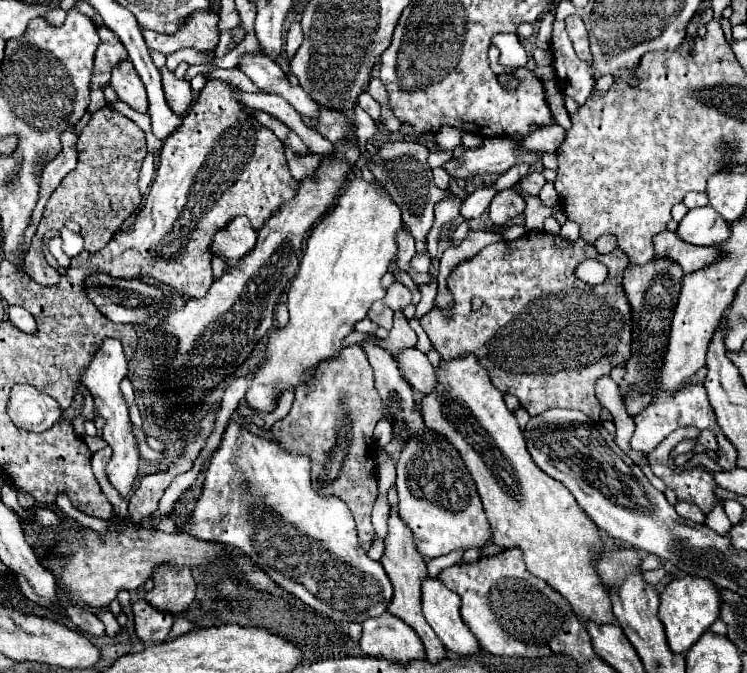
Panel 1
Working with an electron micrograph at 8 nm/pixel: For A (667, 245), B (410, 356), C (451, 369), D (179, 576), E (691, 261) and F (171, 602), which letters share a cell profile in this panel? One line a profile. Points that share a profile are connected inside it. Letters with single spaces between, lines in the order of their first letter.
A E
B
C
D F

